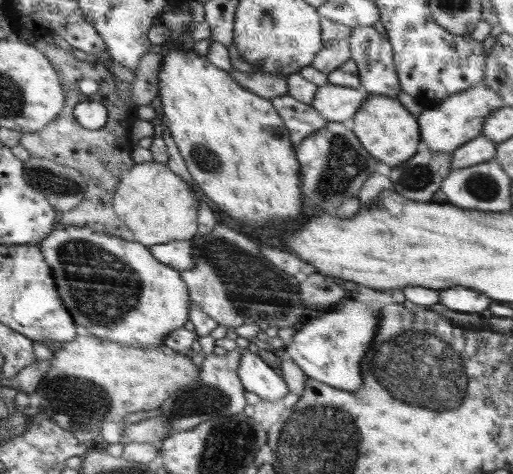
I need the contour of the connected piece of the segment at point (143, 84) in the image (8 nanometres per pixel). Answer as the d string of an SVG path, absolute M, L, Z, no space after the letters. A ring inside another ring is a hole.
M39 41L37 47L43 53L49 53L49 58L55 63L57 70L61 74L61 80L65 92L67 92L67 105L65 111L48 127L35 133L25 133L22 139L22 145L31 153L32 157L49 158L61 164L77 168L87 179L89 188L85 199L73 210L60 214L60 219L69 225L77 226L95 226L98 231L111 232L117 234L127 241L135 240L133 232L125 226L121 218L117 216L115 209L115 197L117 196L117 187L121 183L121 177L133 167L133 161L117 161L121 159L121 153L129 153L135 145L131 145L129 137L129 128L139 119L136 110L141 105L149 105L157 97L159 89L159 70L161 70L161 53L145 52L141 56L141 65L137 66L134 73L134 80L129 88L129 102L121 100L117 94L117 80L111 73L107 65L92 59L85 61L79 60L75 55L65 51L63 47L49 45L45 41ZM83 78L92 78L100 84L98 92L92 95L85 95L79 90L78 81ZM87 100L100 101L105 104L110 111L109 122L98 130L87 129L78 122L75 117L77 105ZM119 163L123 165L119 169Z

